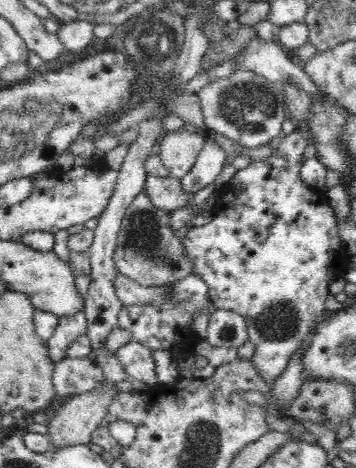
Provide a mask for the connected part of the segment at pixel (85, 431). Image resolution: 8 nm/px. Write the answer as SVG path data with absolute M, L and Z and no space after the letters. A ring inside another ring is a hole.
M105 379L105 383L101 383L95 391L87 391L81 393L81 395L75 395L65 403L48 423L47 438L52 449L69 447L69 445L75 444L81 445L81 443L88 445L92 441L93 431L103 421L104 415L117 390L115 383L110 383L110 381Z

